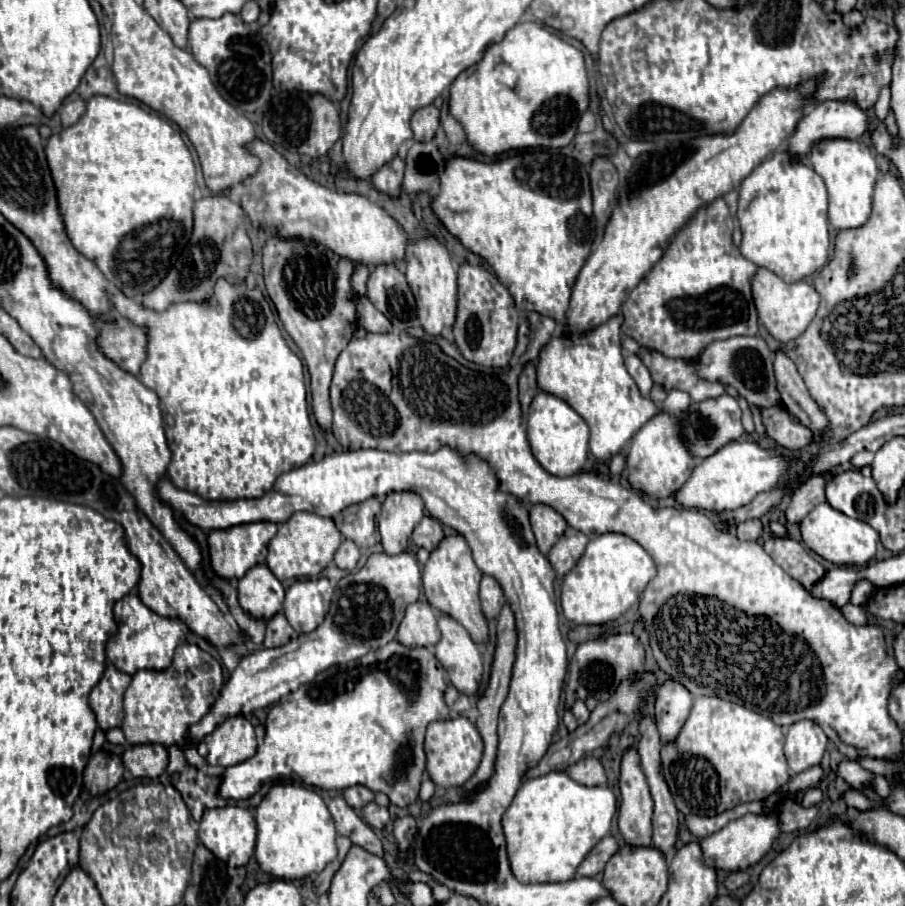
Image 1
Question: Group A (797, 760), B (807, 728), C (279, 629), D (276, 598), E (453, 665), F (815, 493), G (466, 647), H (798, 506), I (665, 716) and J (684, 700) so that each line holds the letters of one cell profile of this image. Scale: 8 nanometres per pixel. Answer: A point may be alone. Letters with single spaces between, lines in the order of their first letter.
A B
C
D
E G
F H
I J

